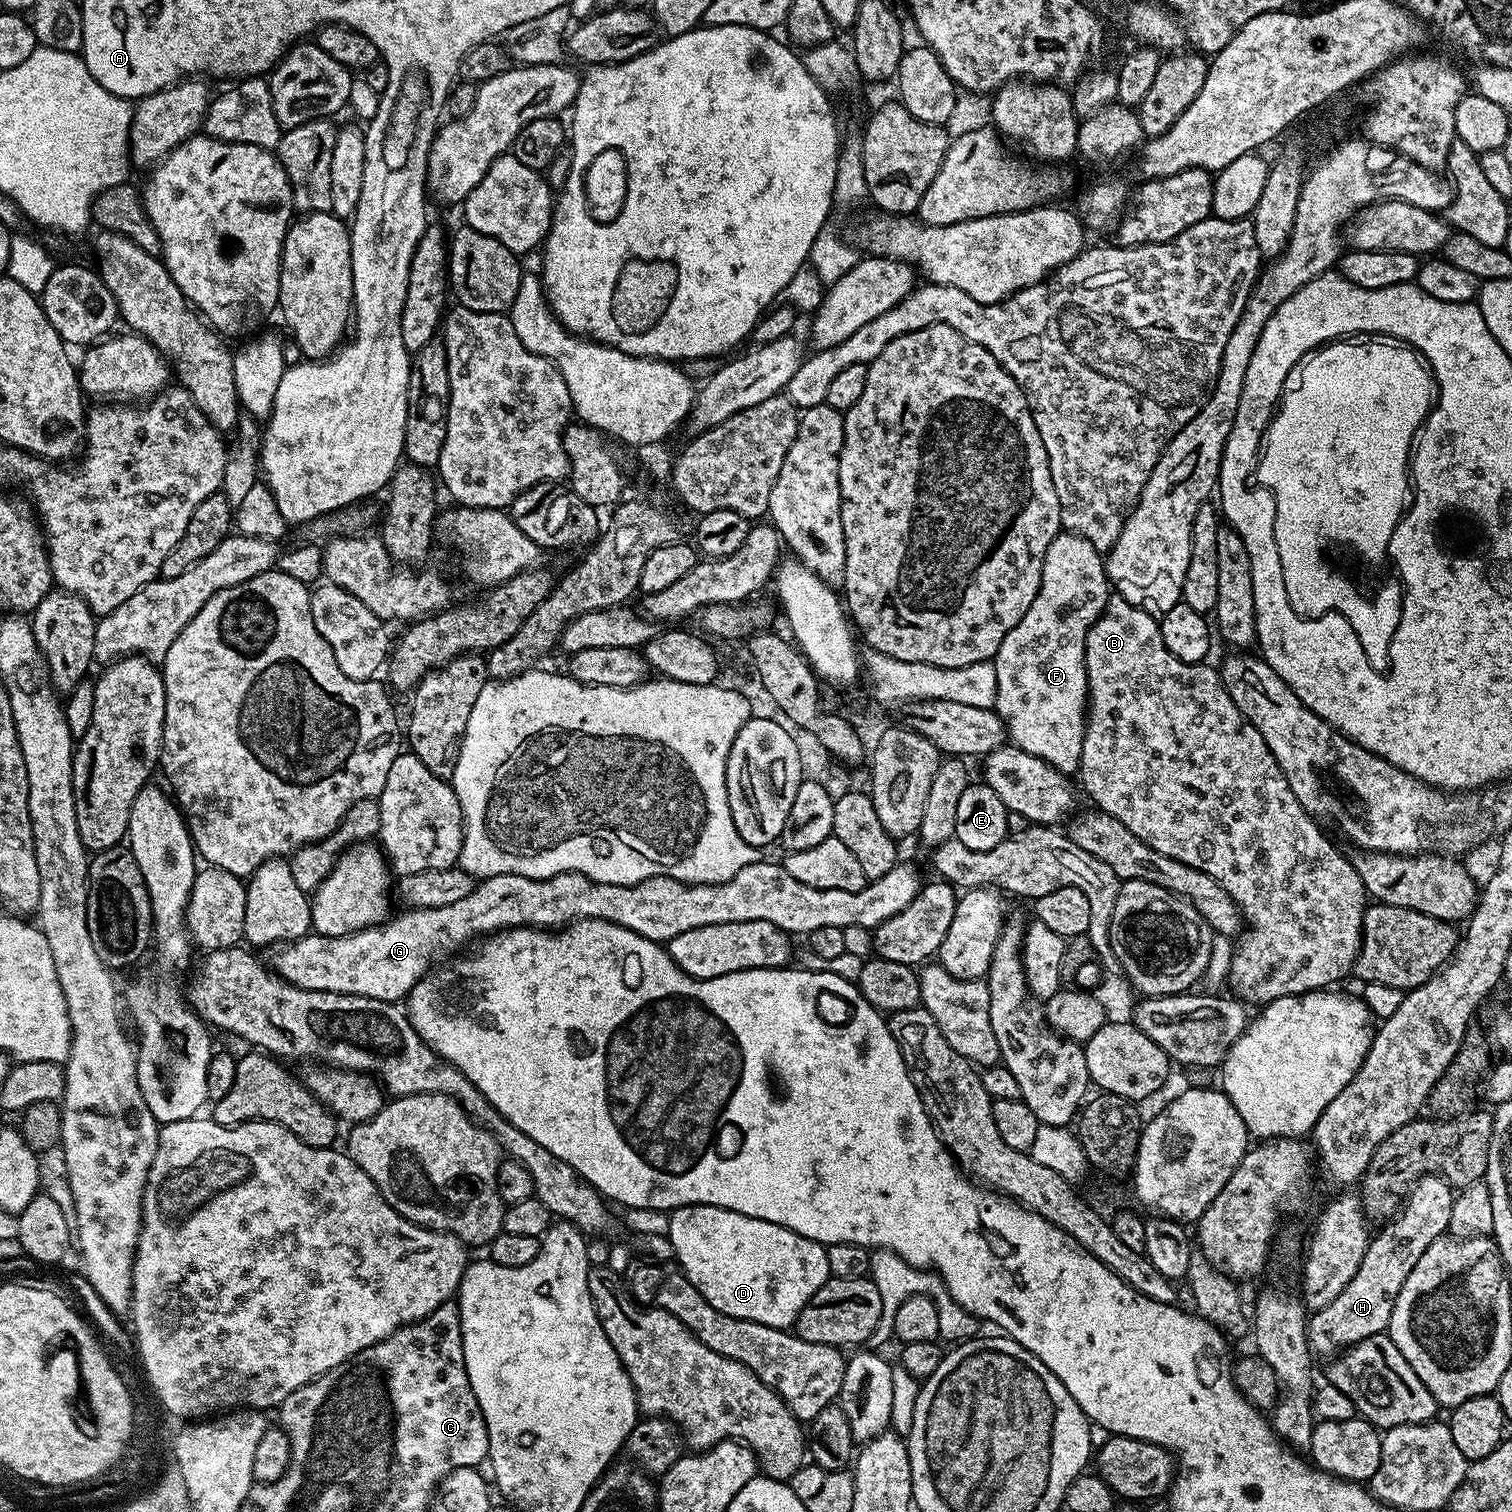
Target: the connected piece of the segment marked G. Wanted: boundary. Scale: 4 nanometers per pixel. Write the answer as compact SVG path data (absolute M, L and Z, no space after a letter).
M764 858L757 864L744 866L738 870L738 874L734 874L734 878L721 884L683 884L681 880L669 876L655 876L630 886L614 886L606 882L594 882L577 872L563 872L545 880L522 878L522 874L498 874L483 877L473 892L451 906L413 908L405 911L405 916L394 916L374 928L363 928L360 932L351 932L345 936L309 934L301 940L293 940L291 944L277 947L273 951L276 953L270 959L270 967L277 976L302 990L350 994L396 1004L409 996L412 987L433 971L434 966L444 962L439 960L452 955L455 957L455 952L466 947L475 936L488 938L509 928L559 930L579 920L605 920L657 942L670 941L678 934L686 934L686 930L698 930L698 926L718 926L722 922L770 922L789 934L807 934L822 930L822 926L838 926L842 929L846 926L866 926L874 930L886 922L886 918L894 918L894 914L906 910L906 906L910 906L910 902L914 902L920 893L921 887L919 874L904 862L898 862L886 874L882 874L882 878L865 884L862 890L818 890L814 886L806 886L806 882L798 882L798 878L792 877L784 869L783 863L767 864Z

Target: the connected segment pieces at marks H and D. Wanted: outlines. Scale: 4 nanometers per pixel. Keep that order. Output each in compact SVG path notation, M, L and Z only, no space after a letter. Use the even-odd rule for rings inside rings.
M1439 1174L1423 1176L1408 1189L1400 1211L1381 1227L1384 1229L1377 1236L1375 1233L1369 1239L1366 1254L1342 1294L1309 1315L1308 1343L1317 1357L1335 1357L1341 1350L1387 1329L1402 1282L1410 1278L1410 1270L1418 1266L1418 1258L1426 1254L1428 1247L1448 1232L1453 1199L1452 1185Z
M713 1204L673 1208L668 1218L667 1238L673 1244L674 1260L680 1263L679 1271L682 1275L698 1289L710 1306L714 1306L714 1310L730 1318L791 1329L813 1294L830 1279L825 1245L802 1234L794 1234L794 1230L774 1222L750 1218L746 1214L738 1214Z

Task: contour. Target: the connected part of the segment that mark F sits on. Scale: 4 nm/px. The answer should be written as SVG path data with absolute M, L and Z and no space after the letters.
M1062 530L1054 542L1050 542L1050 550L1046 550L1040 589L1034 602L1030 602L1030 610L1026 610L1026 614L1022 614L1022 622L1018 622L1018 626L1014 626L1014 630L1002 638L1002 646L998 646L994 657L998 678L994 710L1002 718L1007 739L1015 747L1026 750L1026 754L1042 758L1042 762L1065 774L1075 773L1082 758L1084 726L1088 715L1088 675L1084 661L1086 634L1104 612L1109 595L1105 557L1097 548L1090 546L1086 538Z

